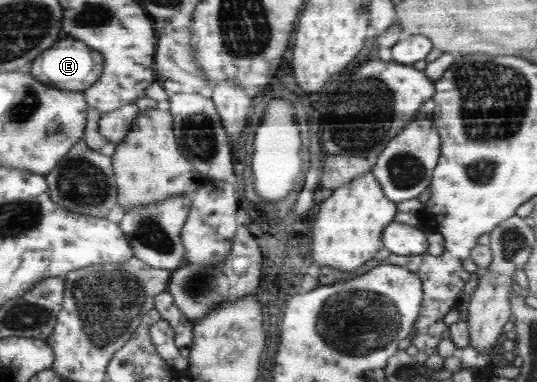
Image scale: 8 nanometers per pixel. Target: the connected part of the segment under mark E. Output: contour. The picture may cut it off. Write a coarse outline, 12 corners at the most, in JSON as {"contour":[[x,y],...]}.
{"contour":[[63,36],[30,67],[49,87],[83,93],[101,52]]}

